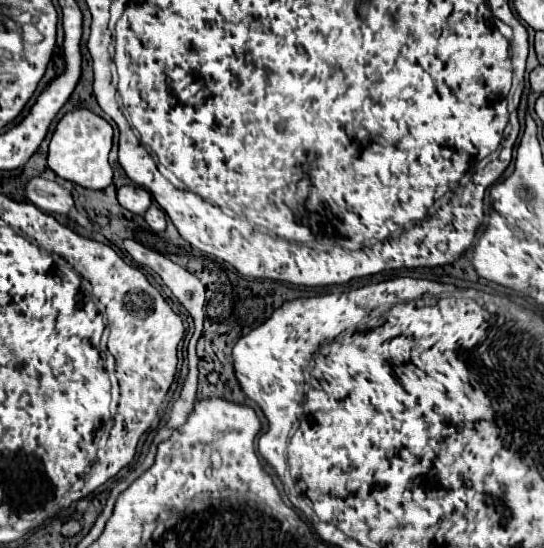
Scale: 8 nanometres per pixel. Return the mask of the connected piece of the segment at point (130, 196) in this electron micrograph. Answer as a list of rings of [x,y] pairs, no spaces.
[[[124,185],[118,189],[118,201],[124,209],[142,215],[152,205],[152,195],[144,187]]]

